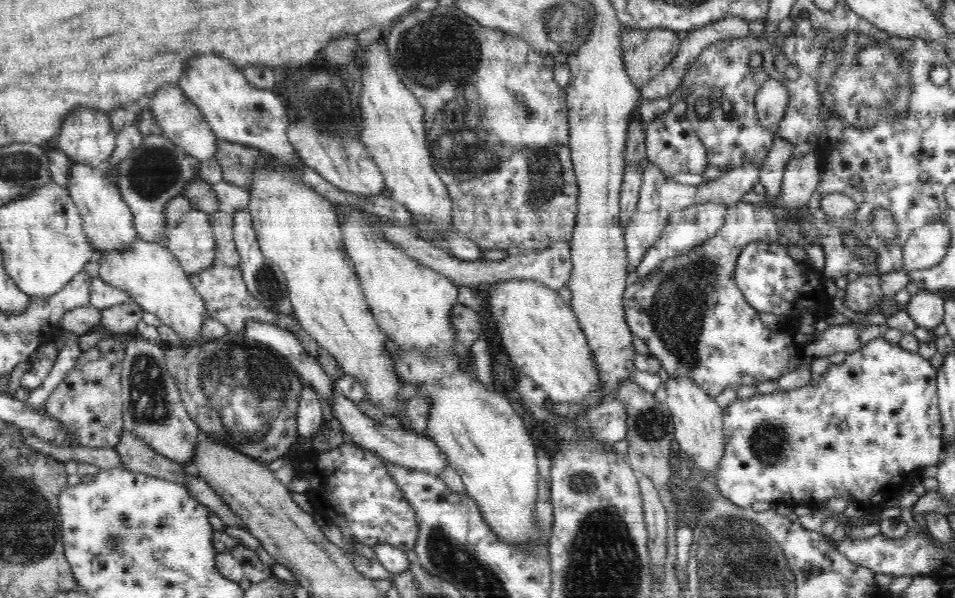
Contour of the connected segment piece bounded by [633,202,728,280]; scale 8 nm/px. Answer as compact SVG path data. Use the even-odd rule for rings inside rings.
M707 202L687 206L681 211L671 213L666 226L662 229L662 236L654 243L654 246L649 248L642 262L636 266L634 280L644 278L647 274L654 272L654 269L660 266L662 262L668 260L668 258L674 258L674 256L680 256L680 254L688 254L694 246L698 246L704 240L716 236L724 224L724 216L727 209L726 205L722 203Z

